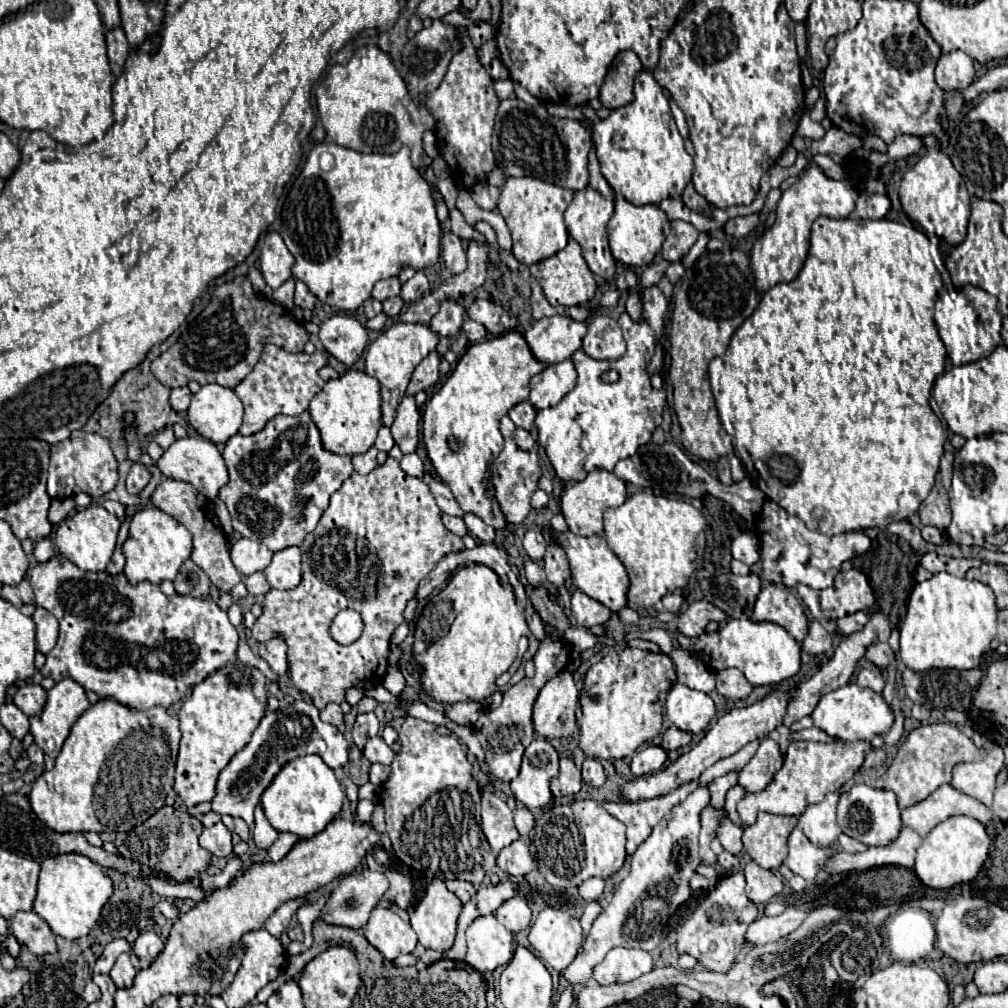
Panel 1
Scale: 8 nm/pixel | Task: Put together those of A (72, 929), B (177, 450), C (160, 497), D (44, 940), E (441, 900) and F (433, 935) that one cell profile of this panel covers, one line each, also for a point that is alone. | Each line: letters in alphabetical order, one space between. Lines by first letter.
A
B
C
D
E F

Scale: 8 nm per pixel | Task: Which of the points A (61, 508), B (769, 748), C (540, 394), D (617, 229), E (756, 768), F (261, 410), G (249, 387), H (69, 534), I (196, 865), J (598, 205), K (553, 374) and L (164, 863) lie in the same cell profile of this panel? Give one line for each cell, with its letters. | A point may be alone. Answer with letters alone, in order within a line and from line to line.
A
B E
C K
D
F G
H
I L
J

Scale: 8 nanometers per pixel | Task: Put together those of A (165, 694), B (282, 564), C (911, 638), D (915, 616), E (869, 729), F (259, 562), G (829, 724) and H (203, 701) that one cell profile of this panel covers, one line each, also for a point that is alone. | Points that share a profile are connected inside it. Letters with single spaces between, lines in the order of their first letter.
A
B
C D
E G
F
H

